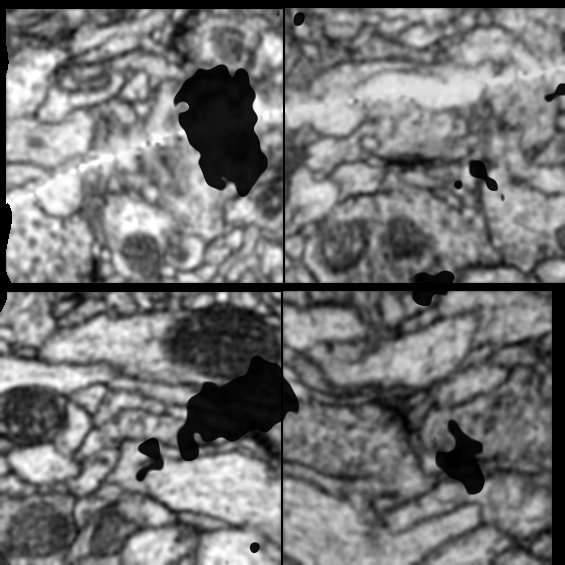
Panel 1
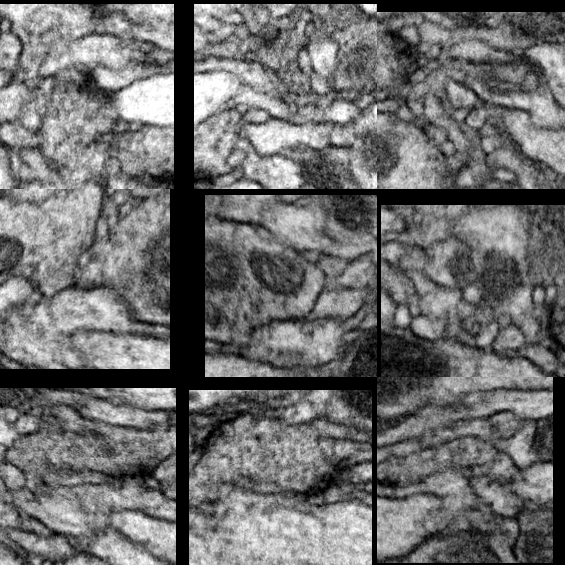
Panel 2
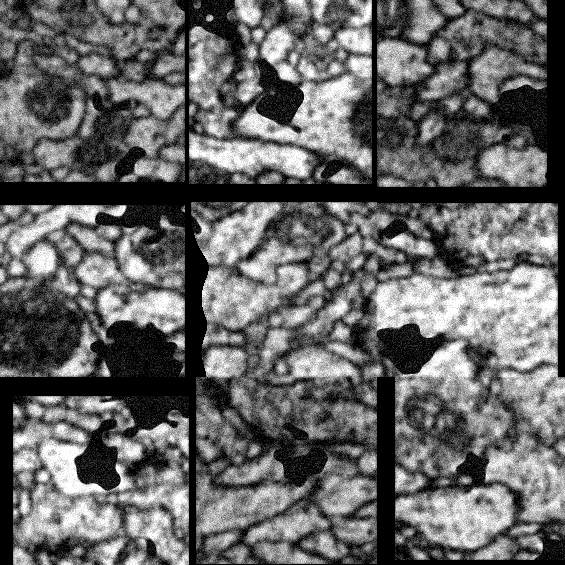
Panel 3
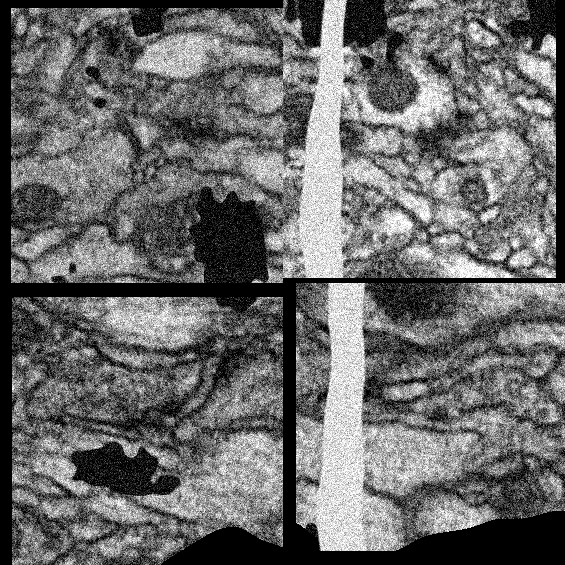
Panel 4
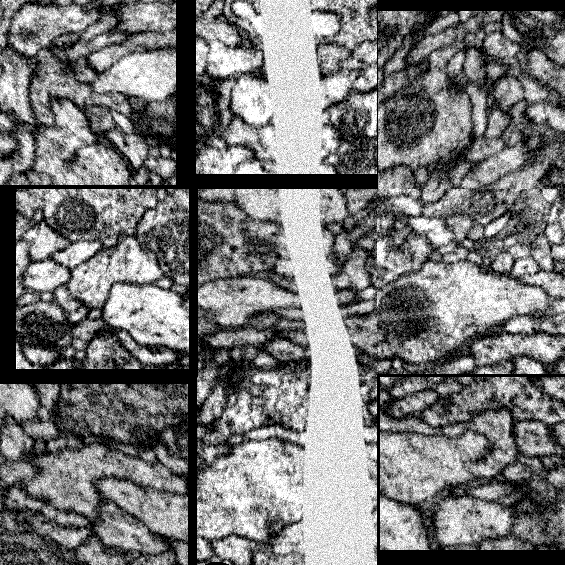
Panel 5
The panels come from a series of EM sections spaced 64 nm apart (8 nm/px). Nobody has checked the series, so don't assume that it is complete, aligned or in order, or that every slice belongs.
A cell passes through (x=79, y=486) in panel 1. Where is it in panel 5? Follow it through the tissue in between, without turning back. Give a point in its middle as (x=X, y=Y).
(x=533, y=438)

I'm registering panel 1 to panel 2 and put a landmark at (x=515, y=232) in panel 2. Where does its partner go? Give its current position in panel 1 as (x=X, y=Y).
(x=128, y=215)

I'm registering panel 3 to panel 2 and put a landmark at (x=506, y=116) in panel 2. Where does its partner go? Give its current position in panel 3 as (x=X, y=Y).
(x=298, y=273)

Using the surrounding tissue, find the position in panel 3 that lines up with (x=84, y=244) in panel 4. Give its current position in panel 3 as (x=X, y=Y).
(x=541, y=454)

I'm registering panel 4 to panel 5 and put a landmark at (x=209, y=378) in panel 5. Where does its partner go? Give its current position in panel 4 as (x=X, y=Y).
(x=201, y=368)

